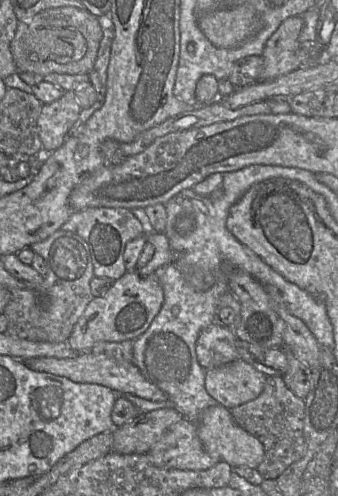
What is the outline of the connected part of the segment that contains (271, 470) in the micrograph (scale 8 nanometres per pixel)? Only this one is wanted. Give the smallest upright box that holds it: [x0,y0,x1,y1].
[231,376,306,480]

